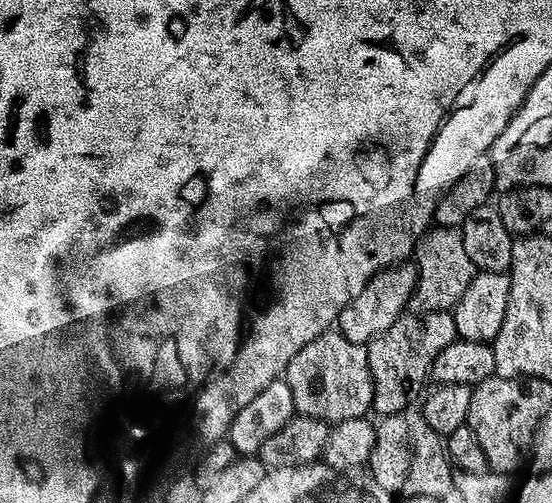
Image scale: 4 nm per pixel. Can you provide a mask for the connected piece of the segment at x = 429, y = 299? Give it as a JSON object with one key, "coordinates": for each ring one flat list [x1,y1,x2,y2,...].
{"coordinates":[[433,225,425,230,423,236,416,241,414,265,416,287,408,301,408,310,414,314,455,310,458,300,462,300,466,288,470,288,478,273,474,260,470,260,466,252,462,229,458,226]]}

